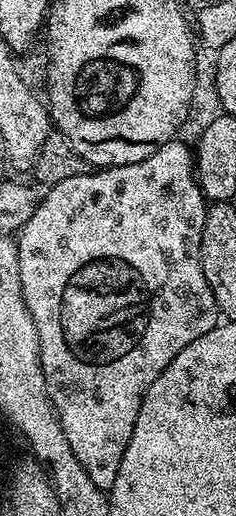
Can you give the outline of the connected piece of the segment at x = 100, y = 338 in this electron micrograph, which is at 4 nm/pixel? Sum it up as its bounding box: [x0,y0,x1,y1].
[16,140,218,491]

